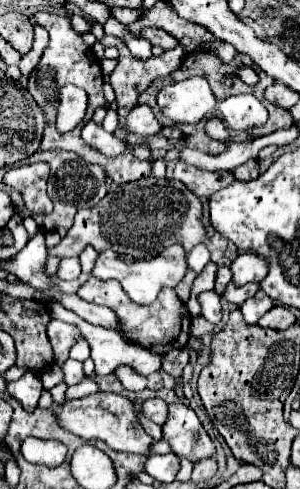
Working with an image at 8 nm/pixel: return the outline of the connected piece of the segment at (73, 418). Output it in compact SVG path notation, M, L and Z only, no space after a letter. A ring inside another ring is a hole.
M96 392L78 400L66 400L60 406L52 408L58 424L84 438L84 440L102 440L106 442L112 450L120 450L120 452L134 452L134 454L148 454L150 444L154 442L142 428L138 412L134 408L134 402L126 396L120 394L112 394L112 392Z

